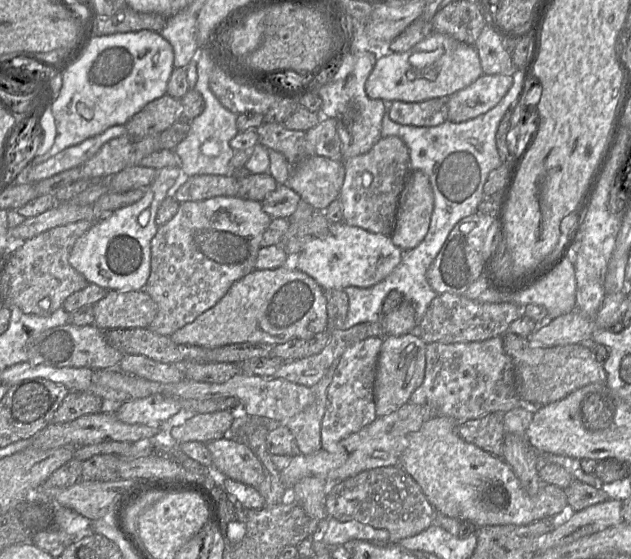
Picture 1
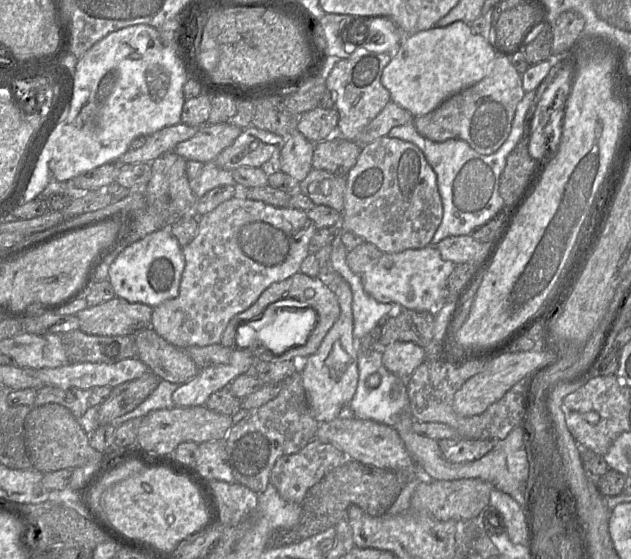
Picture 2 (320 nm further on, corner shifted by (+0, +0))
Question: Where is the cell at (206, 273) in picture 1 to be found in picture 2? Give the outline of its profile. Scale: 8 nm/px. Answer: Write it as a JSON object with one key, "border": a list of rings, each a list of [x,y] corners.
{"border":[[[231,198],[222,202],[209,213],[198,217],[198,231],[195,238],[182,248],[182,253],[185,258],[185,267],[180,281],[179,293],[175,298],[165,300],[152,308],[150,327],[167,342],[182,349],[186,349],[190,346],[219,344],[221,336],[233,316],[250,307],[272,283],[285,280],[299,272],[302,261],[310,254],[309,243],[316,231],[317,228],[303,210],[291,207],[274,207],[262,201],[249,200],[247,198]]]}

